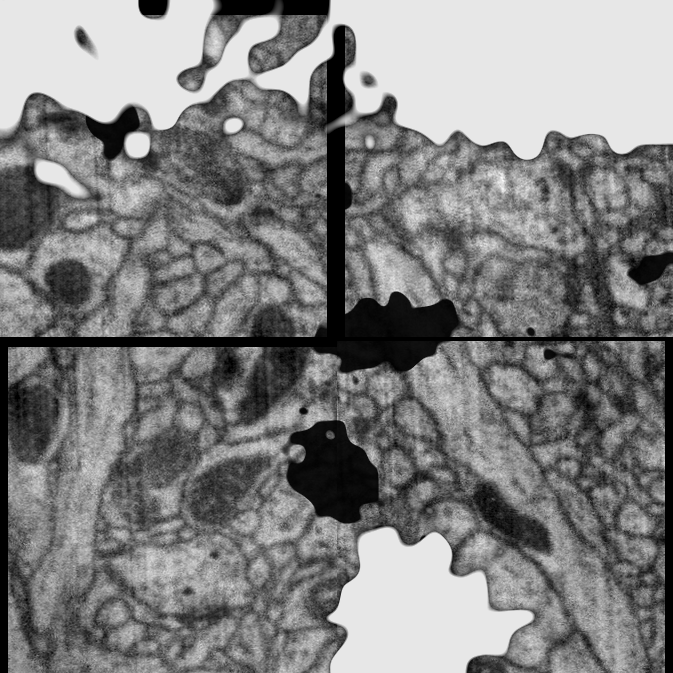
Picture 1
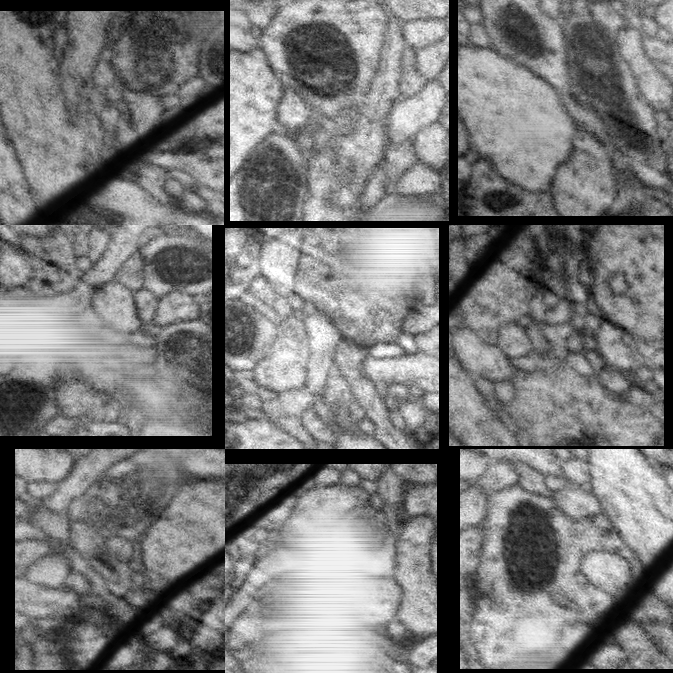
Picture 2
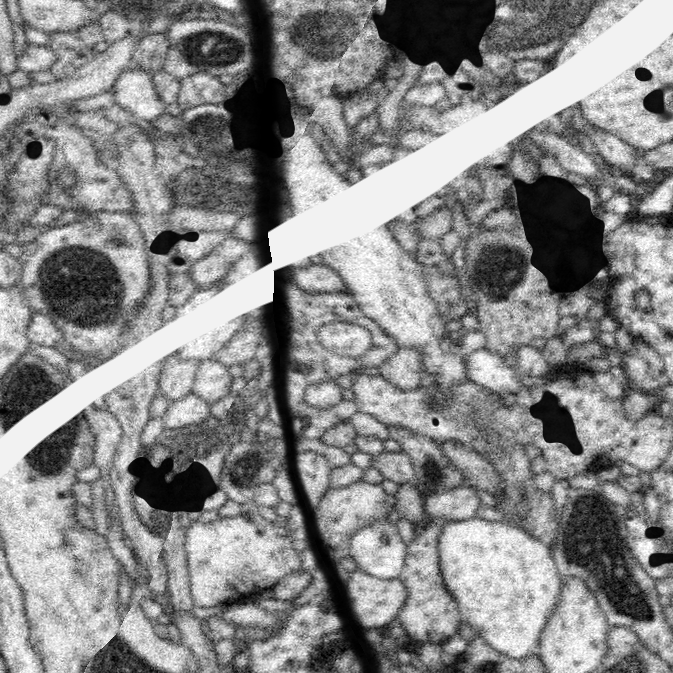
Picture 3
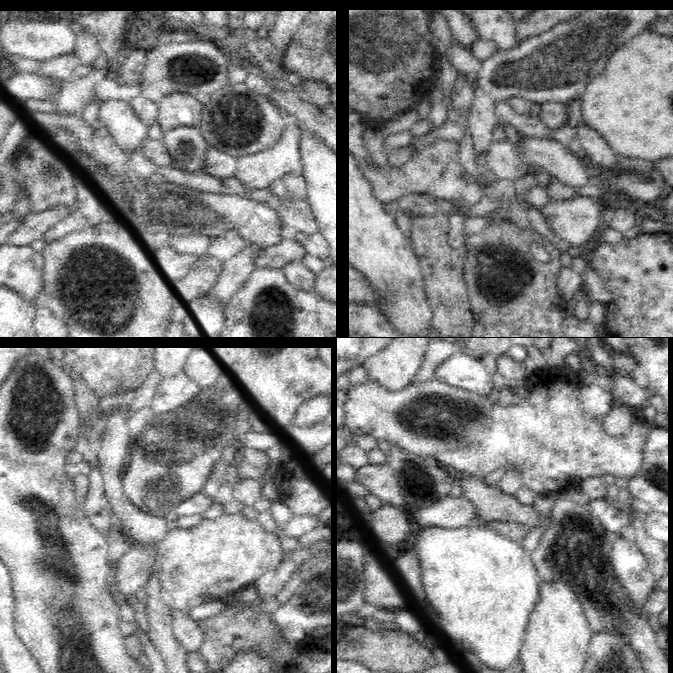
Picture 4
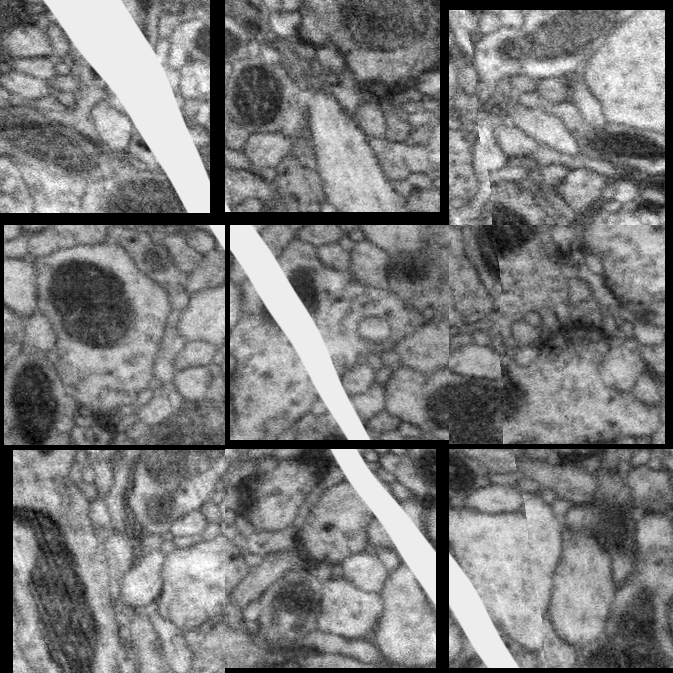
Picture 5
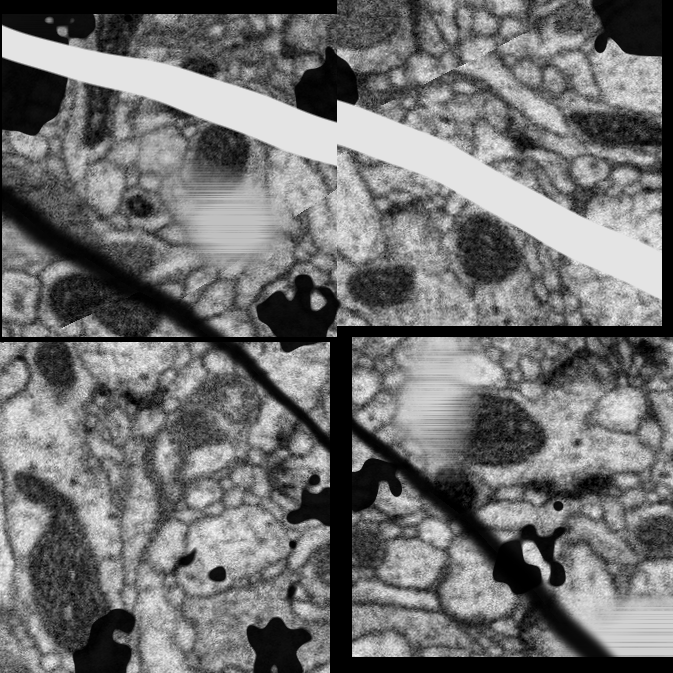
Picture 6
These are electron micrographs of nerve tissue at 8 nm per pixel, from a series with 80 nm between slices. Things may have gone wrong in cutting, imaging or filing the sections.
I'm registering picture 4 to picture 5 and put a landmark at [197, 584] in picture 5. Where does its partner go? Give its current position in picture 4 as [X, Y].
[204, 563]

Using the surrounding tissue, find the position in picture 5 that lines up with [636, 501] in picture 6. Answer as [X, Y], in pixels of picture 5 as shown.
[640, 467]

